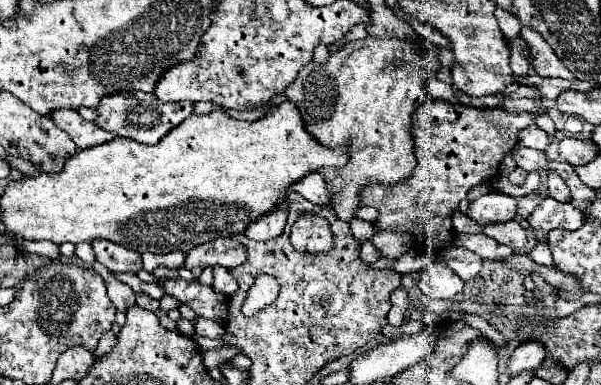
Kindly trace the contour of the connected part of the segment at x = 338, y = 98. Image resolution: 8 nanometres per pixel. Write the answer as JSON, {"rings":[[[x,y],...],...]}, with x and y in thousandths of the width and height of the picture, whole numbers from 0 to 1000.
{"rings":[[[617,96],[584,106],[571,117],[564,132],[551,138],[541,164],[517,158],[507,169],[494,205],[474,231],[481,262],[488,262],[507,314],[511,340],[534,366],[534,377],[547,382],[581,382],[584,403],[574,434],[567,439],[531,439],[554,501],[554,543],[564,569],[584,574],[591,538],[597,538],[597,496],[611,475],[664,475],[677,465],[694,418],[687,397],[687,314],[684,299],[697,273],[720,262],[717,242],[707,226],[707,210],[727,195],[734,179],[730,164],[730,122],[724,112],[697,117],[674,101],[644,101],[644,96]]]}

